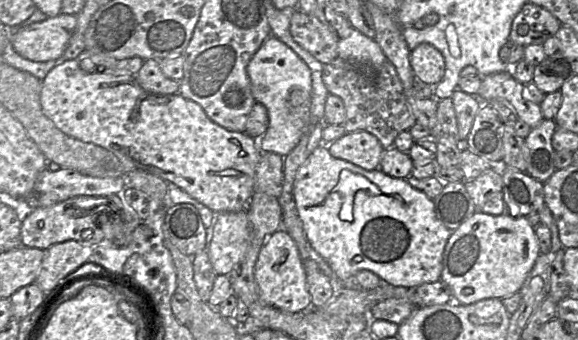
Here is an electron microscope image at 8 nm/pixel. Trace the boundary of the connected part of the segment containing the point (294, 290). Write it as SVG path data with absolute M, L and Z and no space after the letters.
M284 228L275 231L262 246L254 267L254 277L263 303L288 313L311 307L303 260L297 244Z

